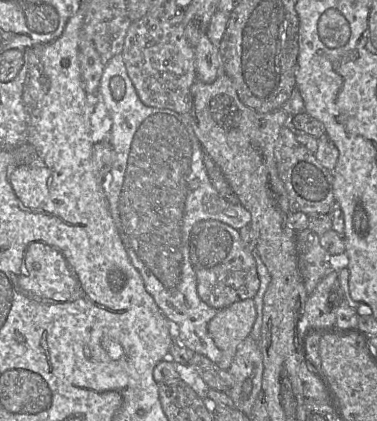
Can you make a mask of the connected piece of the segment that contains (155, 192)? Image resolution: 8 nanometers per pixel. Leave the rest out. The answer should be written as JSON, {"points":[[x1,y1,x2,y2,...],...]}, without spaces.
{"points":[[121,54,114,55,106,64,100,79,98,93,100,99,105,103,107,110,112,118,112,128,110,131,109,142,115,154,111,170,105,176,104,192,108,202,110,215,112,217,118,235,124,245,128,258,130,259,132,265,139,272,143,280,145,290,153,298,163,315,171,322,174,330,174,339,193,352,206,356,216,364,222,358,222,351,216,346,214,340,209,335,207,326,209,321,216,315,218,310,206,304,198,295,197,278,189,259,189,236,191,235,193,226,197,222,202,220,220,221,226,225,233,227,234,229,239,230,245,225,250,225,251,214,240,203,232,204,225,200,212,185,203,161,205,152,199,140,197,139,188,118,171,109,147,106,141,101,135,89,135,86,133,85,133,82,127,73,127,69]]}

